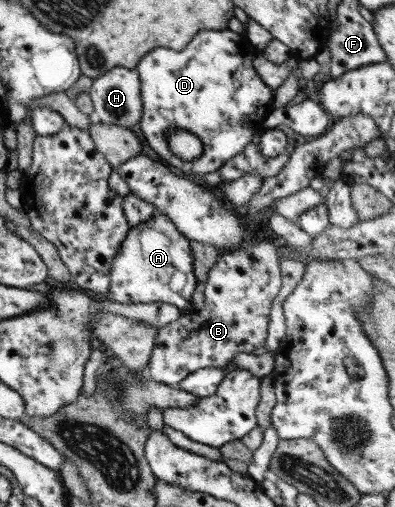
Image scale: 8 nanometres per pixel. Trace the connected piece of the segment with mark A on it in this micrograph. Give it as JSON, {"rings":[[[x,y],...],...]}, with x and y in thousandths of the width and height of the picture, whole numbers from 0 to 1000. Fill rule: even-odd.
{"rings":[[[392,416],[375,436],[337,444],[309,473],[299,499],[289,503],[278,531],[271,588],[301,600],[430,600],[451,611],[484,600],[481,588],[496,564],[486,535],[486,493],[473,473],[410,418]]]}

